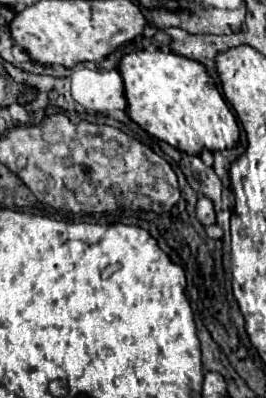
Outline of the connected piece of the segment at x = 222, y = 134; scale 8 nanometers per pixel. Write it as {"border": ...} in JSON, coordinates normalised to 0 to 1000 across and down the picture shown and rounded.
{"border":[[[609,123],[575,133],[504,126],[455,148],[447,183],[470,214],[477,289],[560,339],[703,389],[748,389],[763,369],[838,379],[898,359],[898,314],[756,158]]]}

